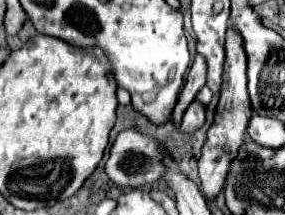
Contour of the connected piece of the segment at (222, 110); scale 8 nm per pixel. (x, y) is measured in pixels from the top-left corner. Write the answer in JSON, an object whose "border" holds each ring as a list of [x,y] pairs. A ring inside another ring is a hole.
{"border":[[[237,29],[227,31],[227,43],[225,43],[225,71],[223,71],[223,87],[221,87],[221,97],[219,105],[215,109],[215,123],[211,125],[207,133],[207,141],[203,145],[203,155],[199,159],[199,177],[203,183],[203,193],[209,199],[215,199],[215,195],[223,189],[225,177],[229,173],[231,163],[237,157],[239,147],[247,141],[247,125],[253,115],[251,105],[249,105],[249,93],[247,93],[247,55],[243,49],[243,39],[237,33]]]}

